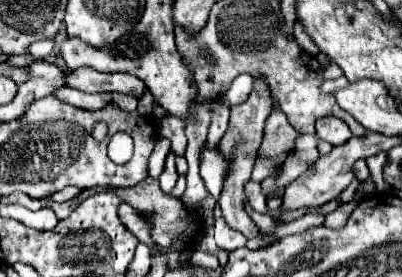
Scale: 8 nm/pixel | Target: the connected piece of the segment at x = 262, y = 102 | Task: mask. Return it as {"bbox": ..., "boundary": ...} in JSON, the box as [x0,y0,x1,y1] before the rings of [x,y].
{"bbox":[218,77,272,237],"boundary":[[[254,77],[254,87],[252,87],[252,93],[248,95],[248,99],[236,107],[232,107],[232,113],[230,113],[230,127],[228,131],[224,133],[224,137],[220,139],[220,145],[218,146],[218,152],[222,154],[222,157],[228,161],[230,169],[224,177],[224,187],[222,187],[222,193],[220,193],[220,207],[222,207],[222,215],[226,219],[226,223],[244,233],[245,237],[254,237],[258,235],[258,227],[254,225],[254,221],[246,215],[246,211],[242,209],[242,199],[244,199],[244,185],[246,181],[250,179],[250,165],[254,165],[254,155],[256,155],[256,147],[260,147],[260,141],[262,141],[262,131],[264,131],[264,123],[268,119],[272,111],[272,97],[270,97],[270,91],[268,91],[268,83],[264,83],[264,79],[256,79]]]}

